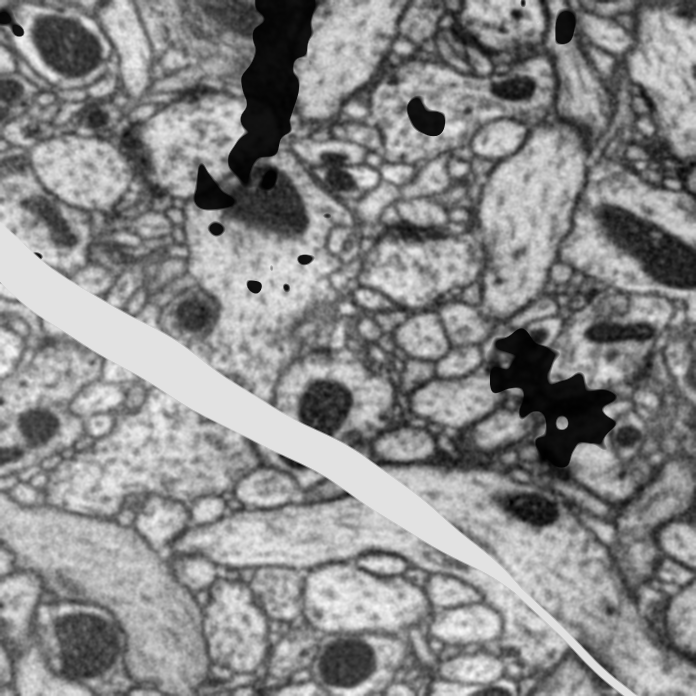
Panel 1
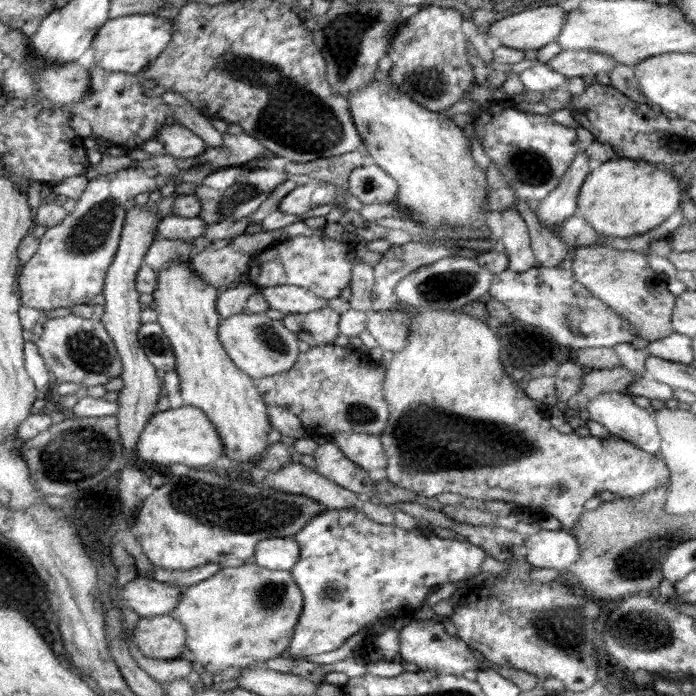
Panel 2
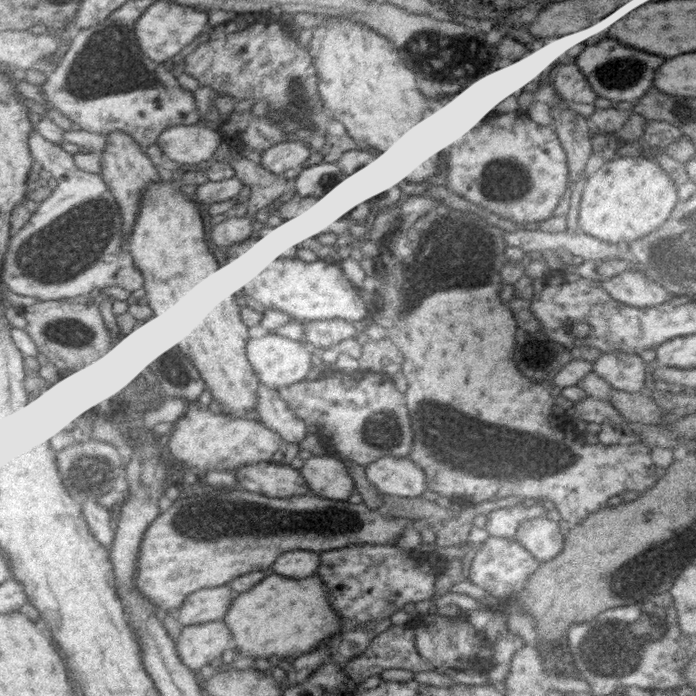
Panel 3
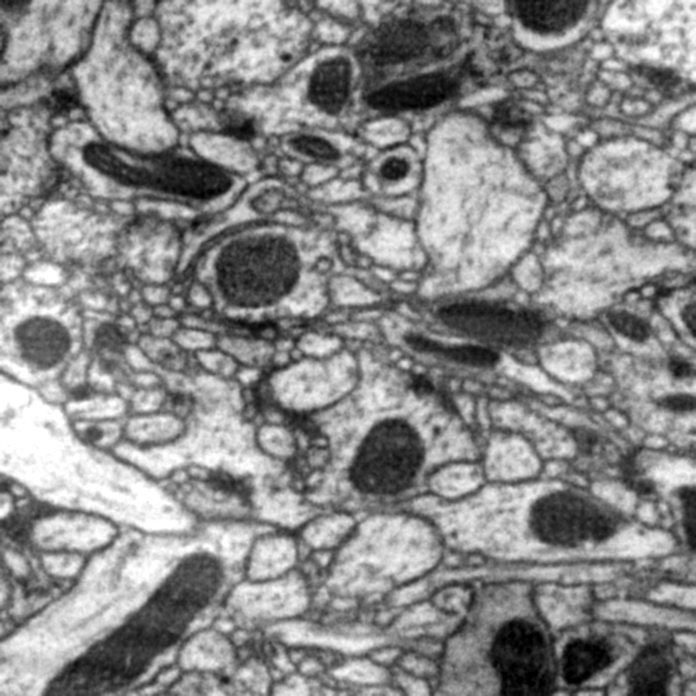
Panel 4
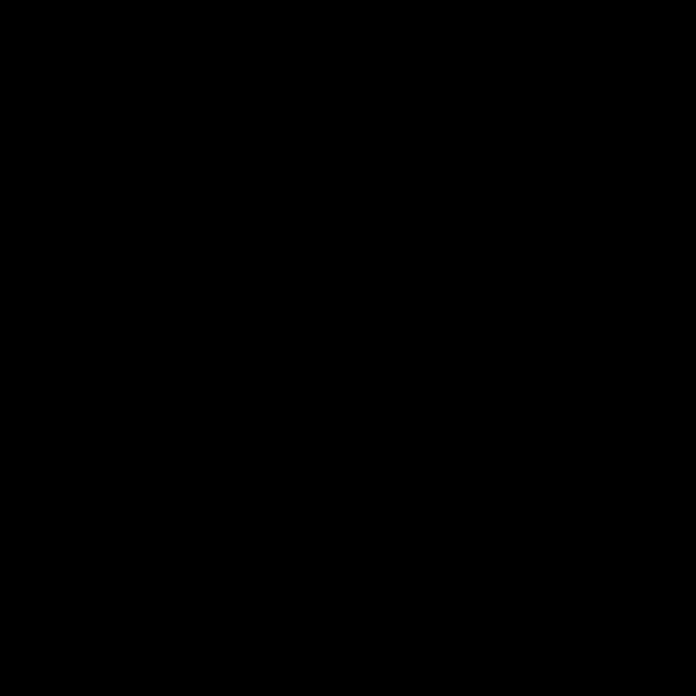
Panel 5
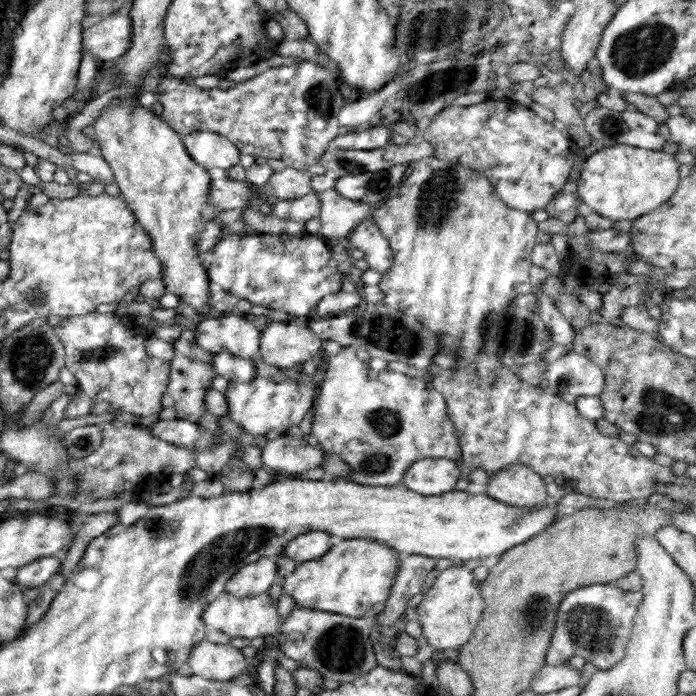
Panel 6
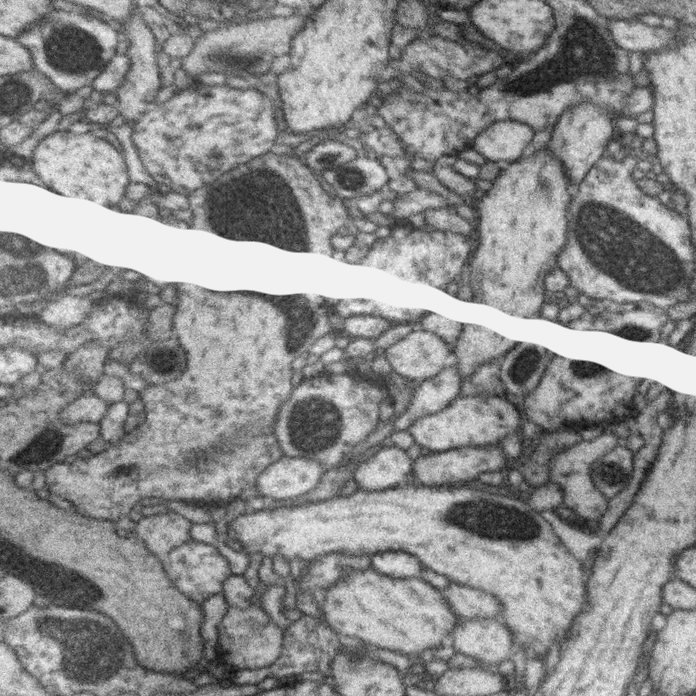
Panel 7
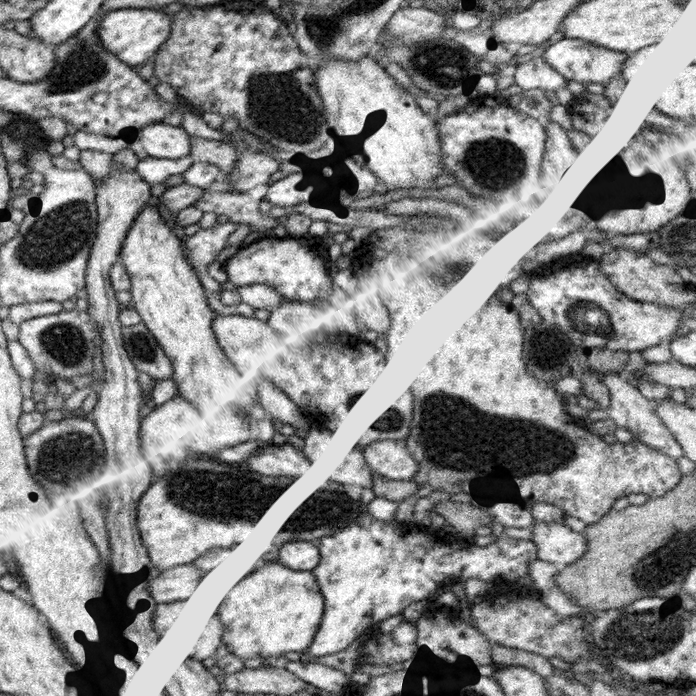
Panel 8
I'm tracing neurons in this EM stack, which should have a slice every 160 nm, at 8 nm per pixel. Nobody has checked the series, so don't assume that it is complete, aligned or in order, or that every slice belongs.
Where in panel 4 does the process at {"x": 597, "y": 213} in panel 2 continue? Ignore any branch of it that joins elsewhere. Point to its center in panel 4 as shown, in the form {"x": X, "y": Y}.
{"x": 623, "y": 176}

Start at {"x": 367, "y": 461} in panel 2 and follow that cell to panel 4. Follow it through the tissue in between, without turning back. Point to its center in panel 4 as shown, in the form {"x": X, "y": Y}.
{"x": 455, "y": 481}

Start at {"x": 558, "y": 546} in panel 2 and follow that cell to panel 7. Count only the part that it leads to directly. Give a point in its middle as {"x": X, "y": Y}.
{"x": 164, "y": 533}

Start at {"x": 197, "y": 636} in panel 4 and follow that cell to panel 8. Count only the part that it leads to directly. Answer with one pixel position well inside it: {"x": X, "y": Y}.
{"x": 262, "y": 680}

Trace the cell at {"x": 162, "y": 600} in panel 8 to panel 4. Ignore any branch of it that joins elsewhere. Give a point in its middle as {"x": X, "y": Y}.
{"x": 272, "y": 557}

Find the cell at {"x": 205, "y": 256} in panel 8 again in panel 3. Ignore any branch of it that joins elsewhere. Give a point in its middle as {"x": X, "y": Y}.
{"x": 235, "y": 230}

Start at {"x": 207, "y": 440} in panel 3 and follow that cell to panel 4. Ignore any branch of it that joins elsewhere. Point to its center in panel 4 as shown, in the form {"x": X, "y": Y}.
{"x": 313, "y": 384}

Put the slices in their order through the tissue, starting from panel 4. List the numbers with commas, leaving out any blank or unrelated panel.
4, 6, 1, 7, 3, 8, 2

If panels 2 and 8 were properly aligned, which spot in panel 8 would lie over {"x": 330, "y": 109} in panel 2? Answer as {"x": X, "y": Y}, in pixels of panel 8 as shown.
{"x": 313, "y": 107}

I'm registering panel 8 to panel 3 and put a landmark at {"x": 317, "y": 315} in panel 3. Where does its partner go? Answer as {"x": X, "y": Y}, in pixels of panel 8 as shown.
{"x": 288, "y": 297}

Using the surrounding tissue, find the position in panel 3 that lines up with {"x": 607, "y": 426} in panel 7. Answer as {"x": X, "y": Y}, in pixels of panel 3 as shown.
{"x": 94, "y": 421}

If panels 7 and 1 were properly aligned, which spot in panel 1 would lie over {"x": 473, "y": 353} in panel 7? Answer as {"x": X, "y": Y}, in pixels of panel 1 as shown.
{"x": 482, "y": 334}

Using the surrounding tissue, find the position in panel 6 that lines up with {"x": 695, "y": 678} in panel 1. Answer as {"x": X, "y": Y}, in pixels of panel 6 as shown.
{"x": 2, "y": 681}

